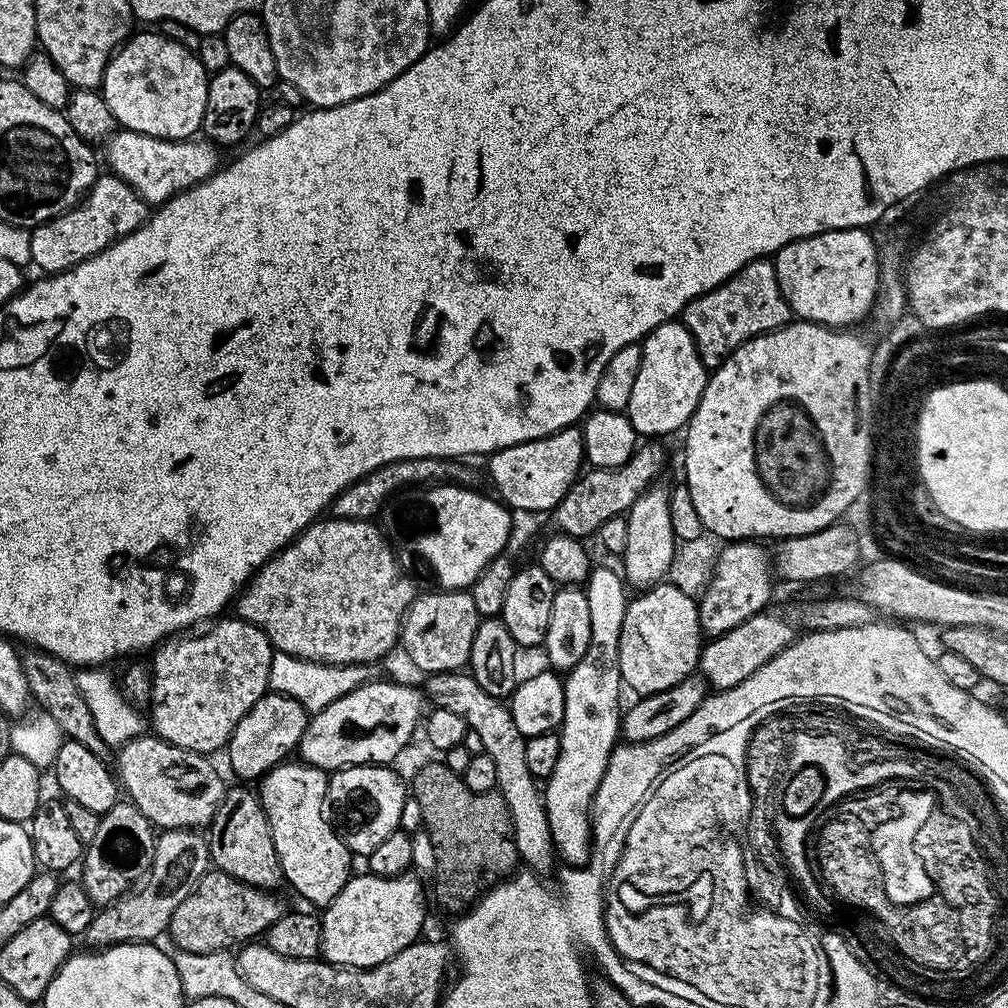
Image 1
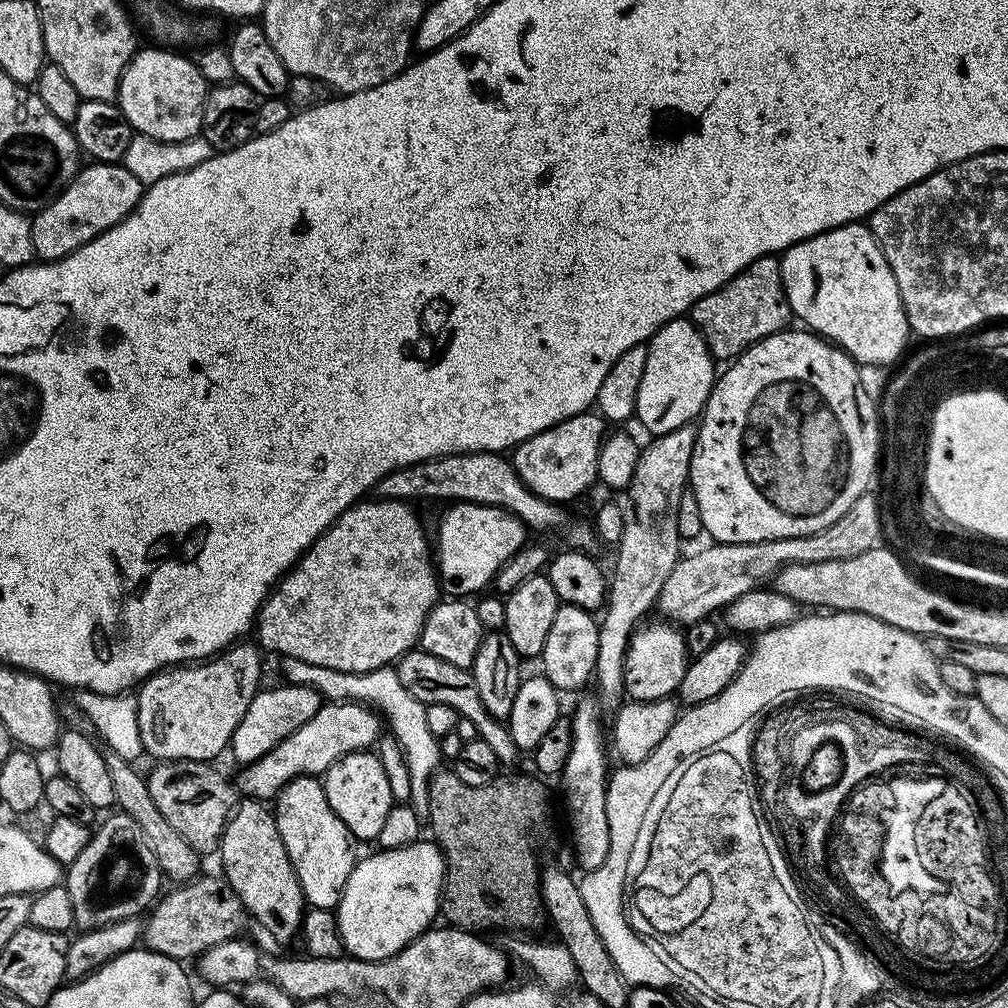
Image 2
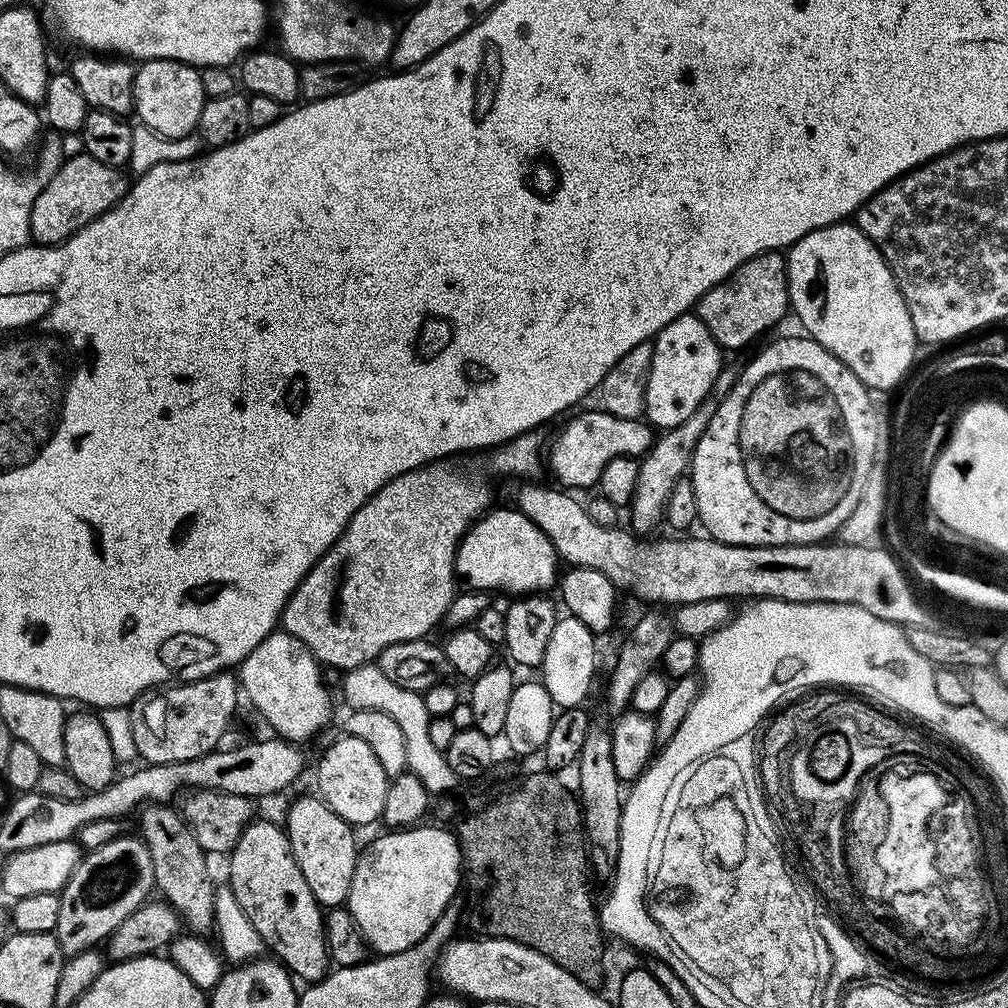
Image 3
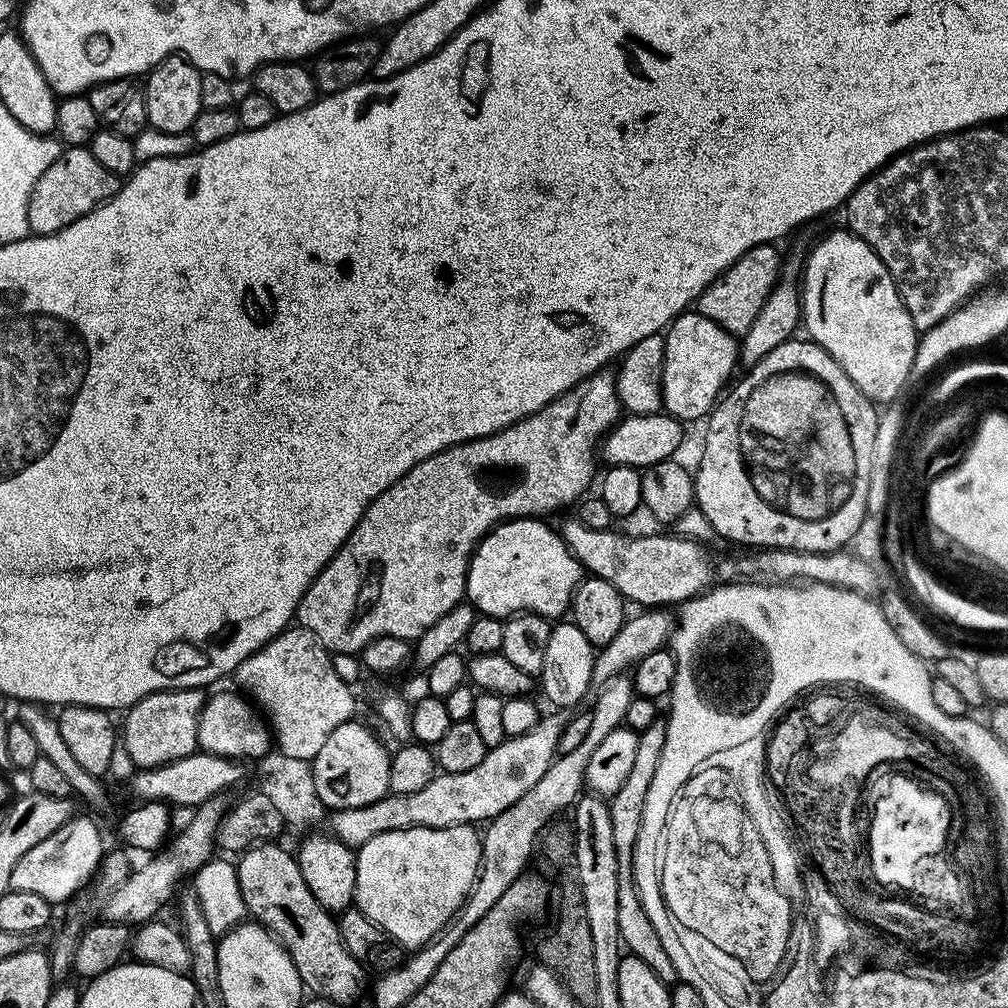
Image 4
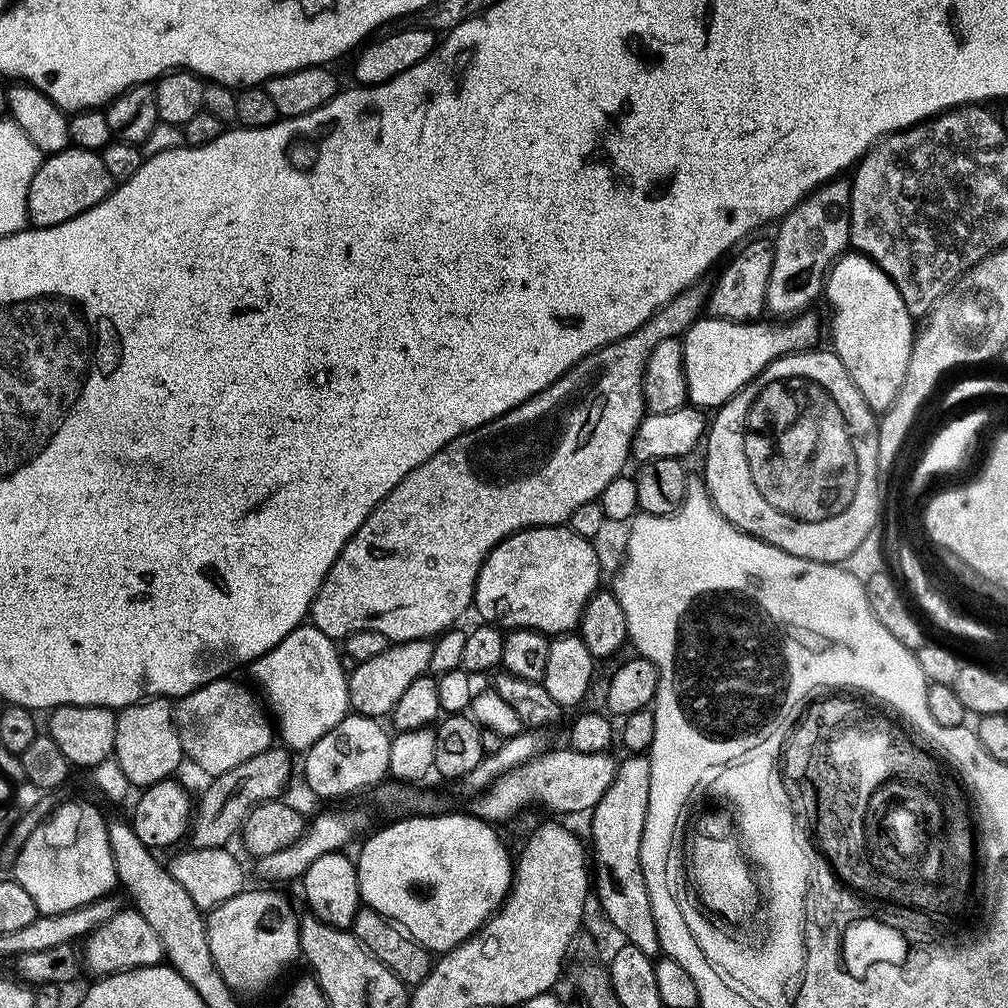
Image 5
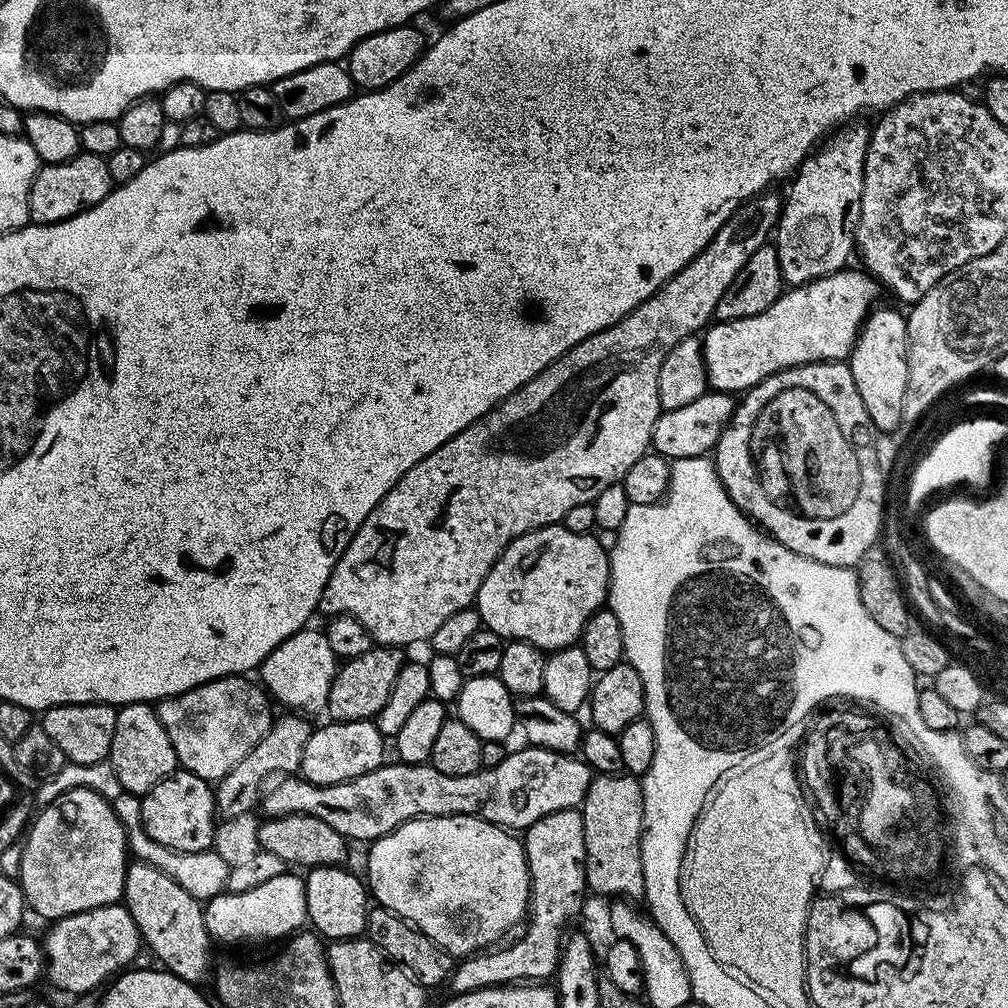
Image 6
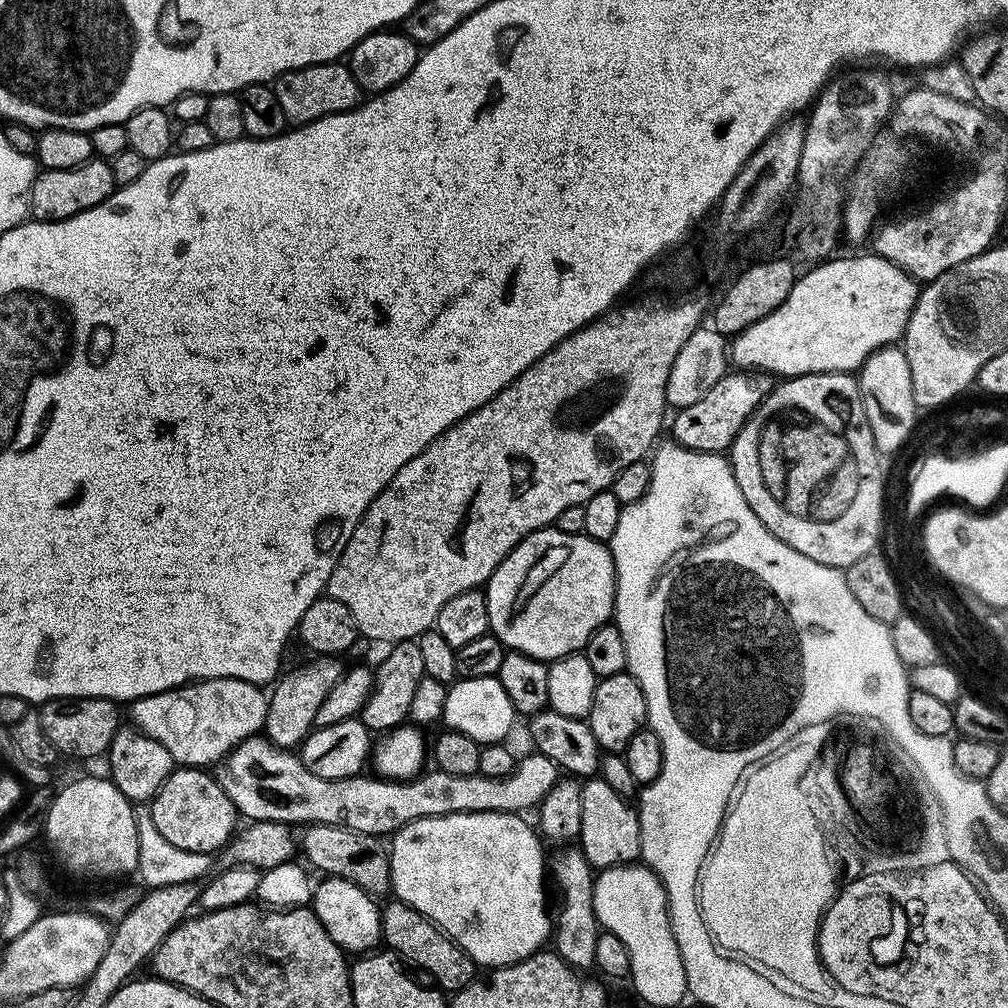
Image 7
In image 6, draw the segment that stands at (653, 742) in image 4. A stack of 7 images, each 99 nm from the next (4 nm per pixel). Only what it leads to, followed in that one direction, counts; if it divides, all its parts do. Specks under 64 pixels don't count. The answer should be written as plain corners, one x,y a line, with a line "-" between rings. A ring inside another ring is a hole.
631,774
593,775
582,805
585,827
585,882
587,891
612,898
643,897
642,834
644,833
644,786

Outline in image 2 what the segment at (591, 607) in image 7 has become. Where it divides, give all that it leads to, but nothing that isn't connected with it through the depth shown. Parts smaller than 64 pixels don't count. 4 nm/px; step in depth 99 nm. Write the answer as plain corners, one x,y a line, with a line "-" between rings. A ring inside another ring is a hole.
456,502
445,508
448,509
440,520
437,540
436,536
434,540
434,560
443,591
452,598
468,598
471,592
483,593
507,560
525,546
524,523
501,508
481,504

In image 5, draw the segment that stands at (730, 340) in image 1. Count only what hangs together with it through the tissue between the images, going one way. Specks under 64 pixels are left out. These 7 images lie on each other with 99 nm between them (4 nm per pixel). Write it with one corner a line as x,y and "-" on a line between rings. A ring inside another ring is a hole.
749,239
719,269
719,272
721,271
720,277
713,282
712,289
710,287
707,289
706,312
711,319
729,320
730,322
747,324
759,321
763,317
760,315
765,315
766,285
770,283
770,270
774,270
774,250
776,249
776,245
771,239
756,239

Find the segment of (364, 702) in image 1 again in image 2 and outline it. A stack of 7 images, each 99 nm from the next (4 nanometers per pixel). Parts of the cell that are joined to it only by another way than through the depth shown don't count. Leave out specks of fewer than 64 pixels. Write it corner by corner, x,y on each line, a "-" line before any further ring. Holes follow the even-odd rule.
324,702
305,725
278,742
260,760
245,764
234,776
234,783
245,797
261,802
280,795
290,781
299,776
323,777
324,771
346,754
371,749
381,739
382,720
369,705
355,702

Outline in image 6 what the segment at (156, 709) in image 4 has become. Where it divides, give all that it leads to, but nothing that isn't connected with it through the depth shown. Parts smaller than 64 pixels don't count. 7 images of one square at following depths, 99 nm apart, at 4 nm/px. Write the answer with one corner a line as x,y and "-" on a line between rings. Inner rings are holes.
151,703
125,704
116,713
114,742
110,742
108,765
118,774
121,789
134,796
145,796
162,778
177,771
176,751
170,746
170,734
162,726

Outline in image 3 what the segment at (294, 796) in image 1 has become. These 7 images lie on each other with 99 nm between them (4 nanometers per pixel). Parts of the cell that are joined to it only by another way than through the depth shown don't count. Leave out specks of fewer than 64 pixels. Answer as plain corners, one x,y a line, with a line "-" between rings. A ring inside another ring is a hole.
312,794
298,797
289,806
286,831
292,856
298,862
298,870
302,870
302,878
306,878
306,886
310,886
310,894
325,909
341,907
350,894
358,859
353,825
334,814
319,795

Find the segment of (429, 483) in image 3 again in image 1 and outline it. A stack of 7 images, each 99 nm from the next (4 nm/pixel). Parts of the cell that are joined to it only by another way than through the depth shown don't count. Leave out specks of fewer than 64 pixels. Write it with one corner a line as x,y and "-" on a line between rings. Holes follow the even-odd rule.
317,519
253,572
251,580
235,597
235,615
261,628
275,651
303,660
319,660
322,664
375,665
376,660
397,647
400,627
418,589
400,569
392,553
393,545
372,520
324,519

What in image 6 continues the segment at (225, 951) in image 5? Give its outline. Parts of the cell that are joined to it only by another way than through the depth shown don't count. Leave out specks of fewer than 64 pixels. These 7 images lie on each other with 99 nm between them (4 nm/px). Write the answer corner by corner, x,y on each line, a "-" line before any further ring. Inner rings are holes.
286,870
278,878
270,878
270,882
262,882
262,886
254,886
254,890
245,892
223,891
213,896
203,905
205,928
211,939
224,944
240,944
243,940
277,940
301,931
308,919
306,906
306,890
303,879
298,875
291,876

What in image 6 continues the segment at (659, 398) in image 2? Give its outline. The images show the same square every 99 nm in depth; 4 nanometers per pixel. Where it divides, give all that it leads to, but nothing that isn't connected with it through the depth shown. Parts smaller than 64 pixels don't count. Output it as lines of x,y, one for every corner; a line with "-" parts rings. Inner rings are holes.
841,270
812,280
809,284
789,287
776,299
774,306
762,310
762,314
754,314
754,318
713,323
702,336
704,372
708,376
709,389
729,394
743,394
774,373
785,372
788,368
797,368
803,364
847,361
851,357
860,329
873,311
872,303
875,302
876,295
882,292
881,285
867,271
848,271

